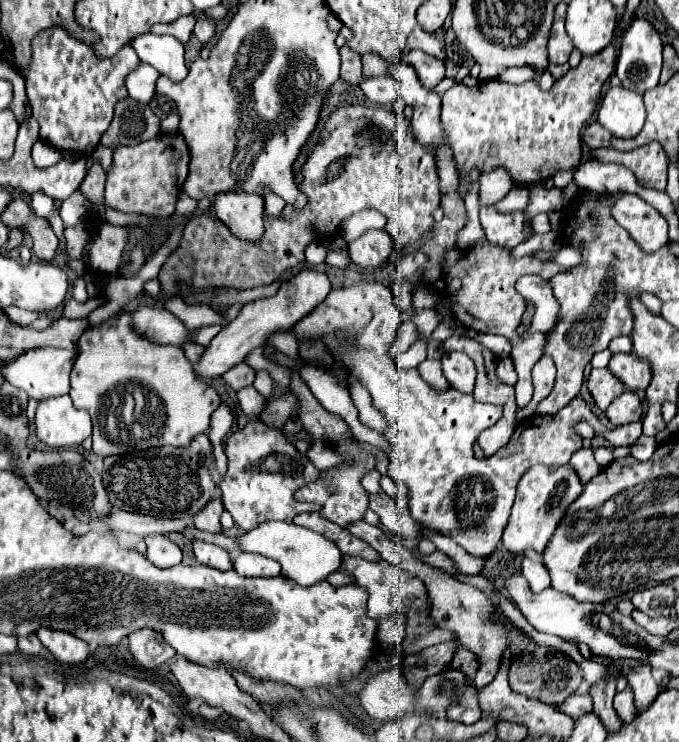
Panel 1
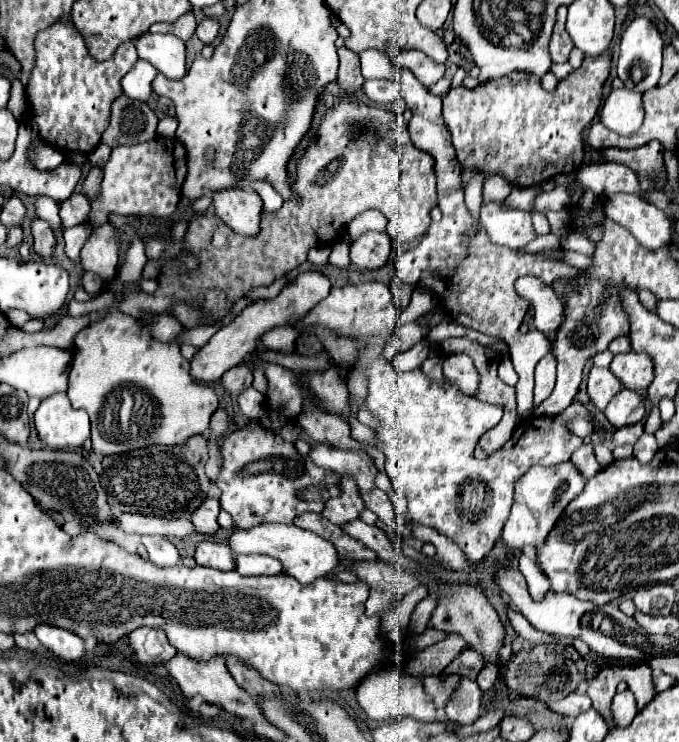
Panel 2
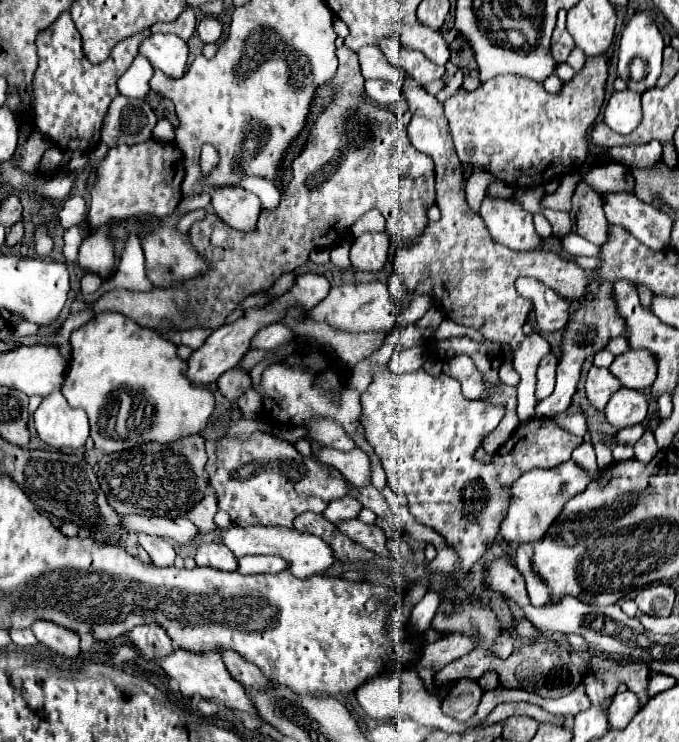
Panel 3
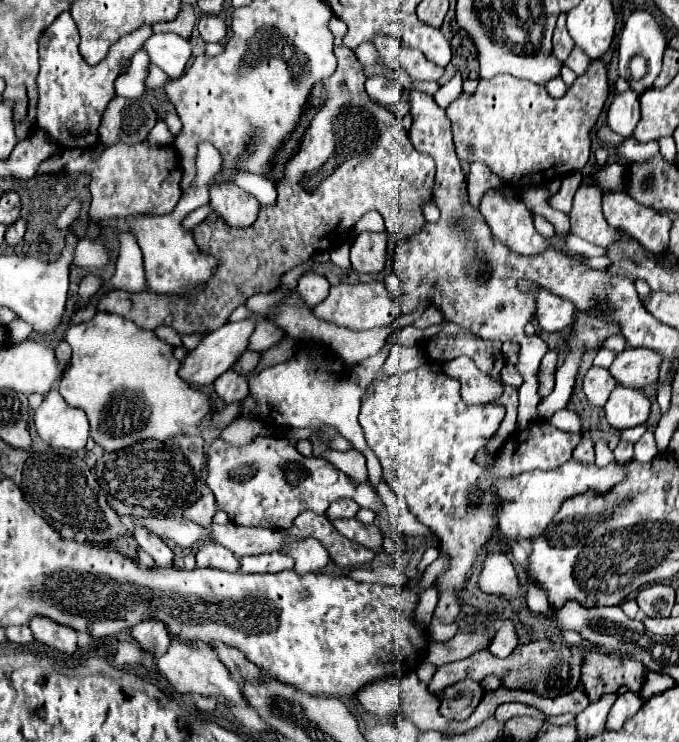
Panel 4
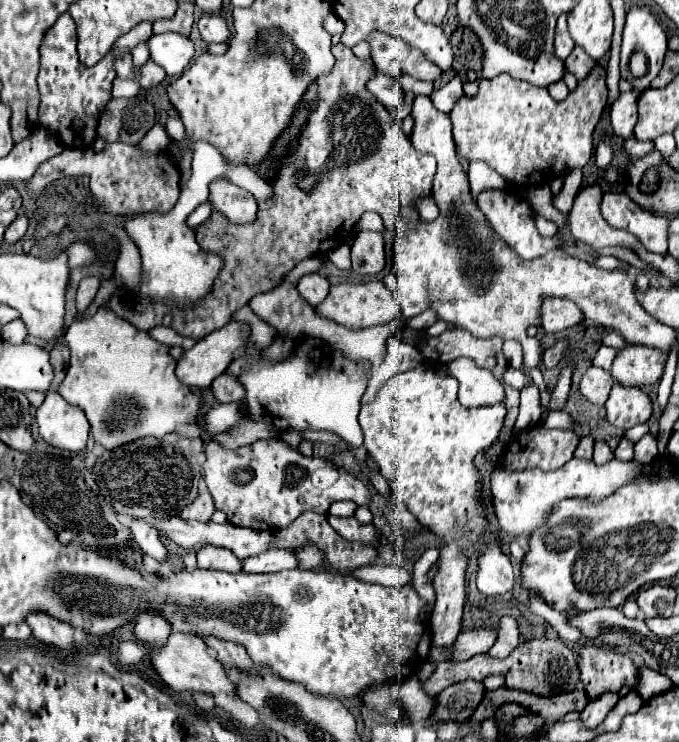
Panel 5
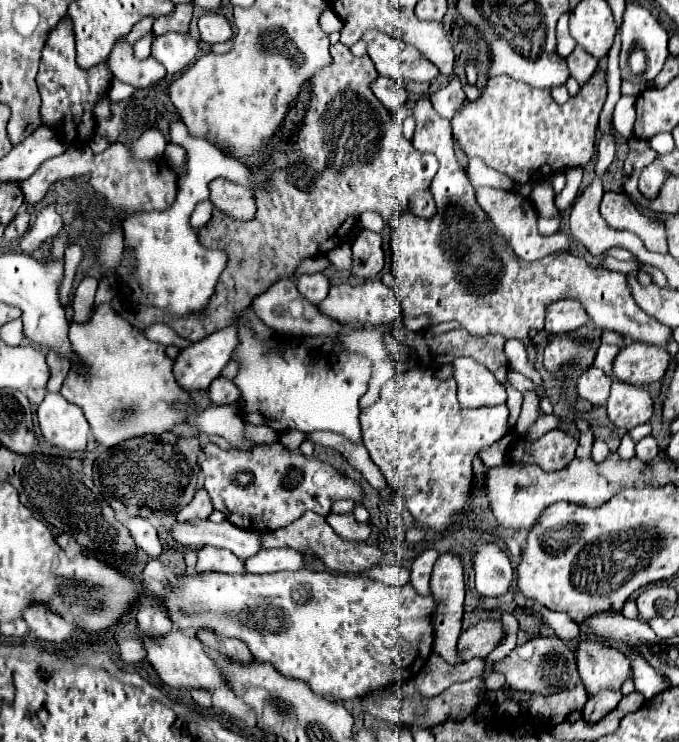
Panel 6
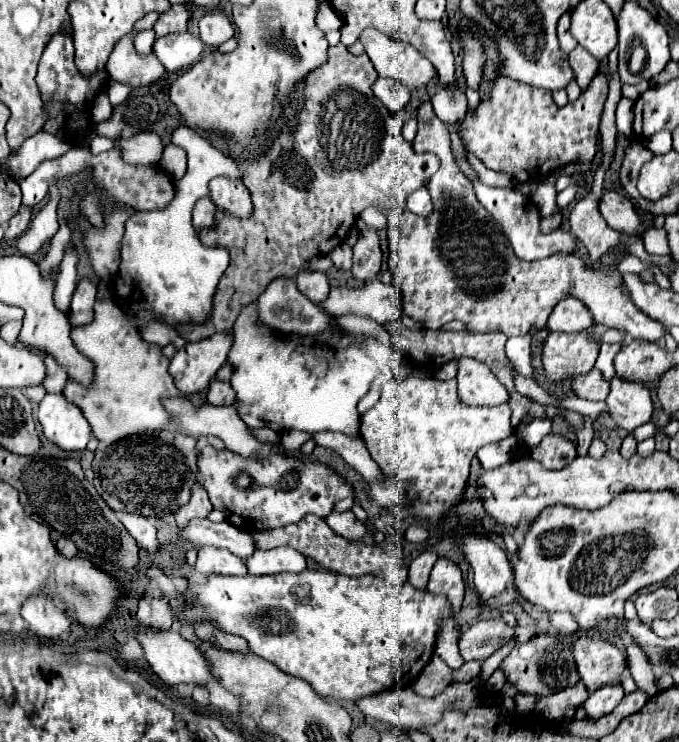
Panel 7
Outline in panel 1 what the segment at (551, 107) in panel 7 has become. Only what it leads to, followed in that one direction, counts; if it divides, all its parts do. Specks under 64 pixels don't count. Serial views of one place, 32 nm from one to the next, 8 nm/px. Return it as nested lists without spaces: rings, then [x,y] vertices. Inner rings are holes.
[[[610,44],[600,54],[584,56],[578,68],[572,68],[564,78],[556,80],[552,90],[540,90],[536,80],[524,82],[524,84],[508,84],[498,78],[480,82],[474,88],[468,88],[464,84],[452,86],[442,96],[442,126],[446,130],[448,144],[454,150],[454,160],[460,170],[460,178],[466,176],[470,170],[490,172],[494,168],[508,170],[508,174],[514,178],[516,184],[540,184],[548,178],[552,178],[558,170],[572,170],[582,160],[582,130],[588,126],[588,120],[592,118],[596,104],[602,94],[602,84],[610,78],[614,70],[616,60],[616,48]]]

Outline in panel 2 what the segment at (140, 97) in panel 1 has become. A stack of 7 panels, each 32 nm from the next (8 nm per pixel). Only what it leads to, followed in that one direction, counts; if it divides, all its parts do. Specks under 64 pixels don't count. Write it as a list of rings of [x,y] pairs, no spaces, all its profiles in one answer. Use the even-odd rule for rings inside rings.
[[[138,58],[136,64],[132,66],[132,70],[120,82],[122,92],[128,98],[146,102],[150,98],[150,94],[152,94],[152,78],[154,76],[156,76],[156,70],[152,68],[152,64]]]

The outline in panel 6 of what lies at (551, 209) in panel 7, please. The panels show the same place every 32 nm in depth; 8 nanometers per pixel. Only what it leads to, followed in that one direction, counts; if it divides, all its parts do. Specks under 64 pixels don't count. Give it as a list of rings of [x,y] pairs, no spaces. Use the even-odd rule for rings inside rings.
[[[542,182],[538,184],[532,194],[530,194],[530,200],[534,202],[536,210],[540,216],[544,218],[552,218],[552,216],[560,216],[560,210],[556,208],[554,204],[554,188],[550,182]]]

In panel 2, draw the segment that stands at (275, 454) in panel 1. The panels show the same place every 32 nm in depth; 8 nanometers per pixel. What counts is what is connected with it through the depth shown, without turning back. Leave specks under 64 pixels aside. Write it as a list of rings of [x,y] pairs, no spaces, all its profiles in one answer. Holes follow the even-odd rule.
[[[258,424],[250,430],[238,430],[220,442],[222,468],[214,484],[220,488],[220,508],[226,510],[238,528],[252,528],[258,524],[292,524],[302,512],[322,512],[324,502],[340,494],[338,474],[334,470],[318,468],[308,456],[300,456],[292,442],[282,440]],[[316,488],[322,500],[304,500],[298,494]]]

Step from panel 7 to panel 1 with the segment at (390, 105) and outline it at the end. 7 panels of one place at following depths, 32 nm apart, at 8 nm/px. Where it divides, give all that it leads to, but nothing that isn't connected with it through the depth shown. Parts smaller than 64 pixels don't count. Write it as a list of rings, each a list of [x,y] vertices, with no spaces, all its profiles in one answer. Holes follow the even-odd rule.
[[[368,78],[360,84],[360,88],[370,102],[384,106],[396,98],[392,84],[394,84],[392,78]]]

